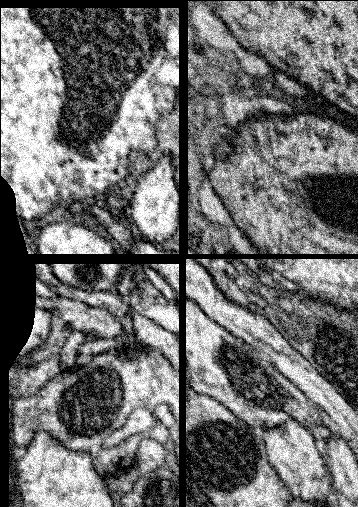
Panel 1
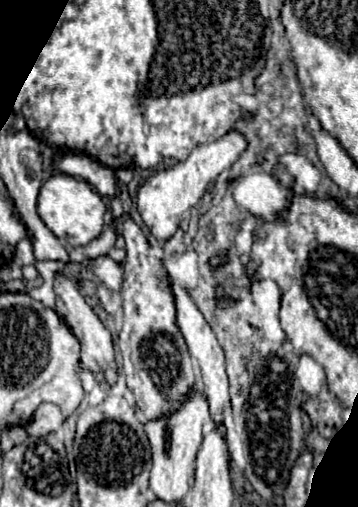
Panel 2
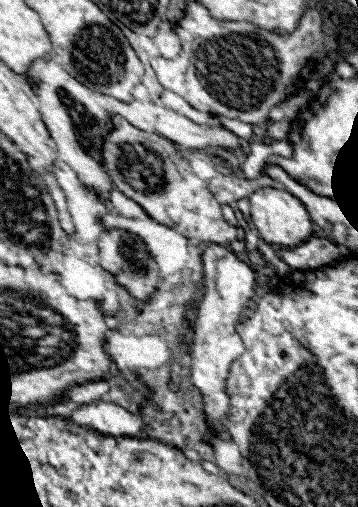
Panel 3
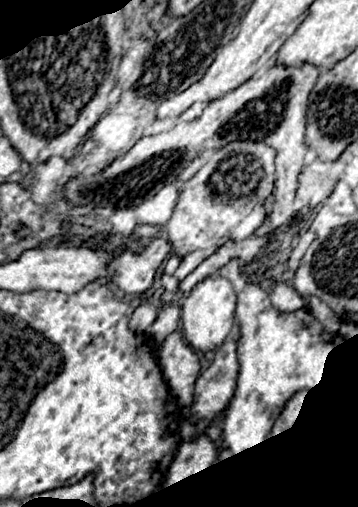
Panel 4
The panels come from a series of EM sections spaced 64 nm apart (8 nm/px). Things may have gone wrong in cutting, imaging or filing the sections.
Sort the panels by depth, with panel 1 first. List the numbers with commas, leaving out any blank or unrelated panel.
1, 2, 3, 4

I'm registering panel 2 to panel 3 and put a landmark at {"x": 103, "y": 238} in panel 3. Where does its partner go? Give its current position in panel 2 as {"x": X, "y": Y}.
{"x": 230, "y": 318}

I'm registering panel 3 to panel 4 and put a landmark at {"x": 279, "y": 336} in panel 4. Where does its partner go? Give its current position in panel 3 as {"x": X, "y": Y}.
{"x": 305, "y": 154}

